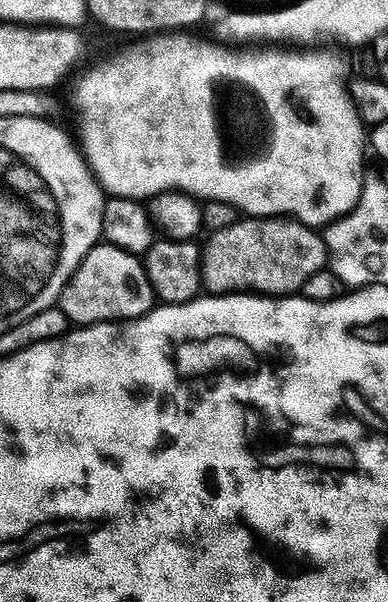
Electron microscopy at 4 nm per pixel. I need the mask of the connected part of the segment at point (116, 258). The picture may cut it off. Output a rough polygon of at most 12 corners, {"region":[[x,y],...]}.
{"region":[[100,241],[61,289],[68,324],[136,319],[155,302],[142,258]]}

